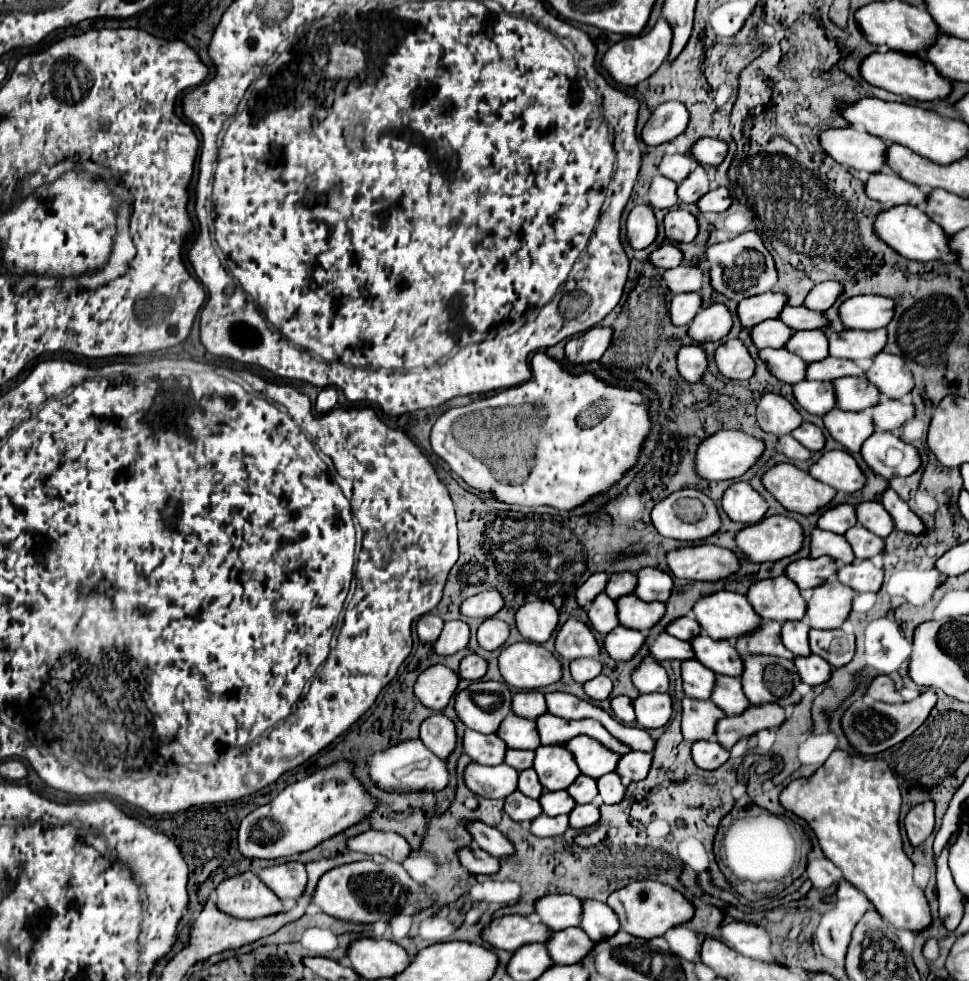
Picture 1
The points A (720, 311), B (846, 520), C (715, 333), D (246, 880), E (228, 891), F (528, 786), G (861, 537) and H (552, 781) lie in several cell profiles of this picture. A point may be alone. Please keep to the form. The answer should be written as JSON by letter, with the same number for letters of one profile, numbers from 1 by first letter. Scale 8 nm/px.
{"A":1,"B":2,"C":1,"D":3,"E":3,"F":4,"G":5,"H":6}

